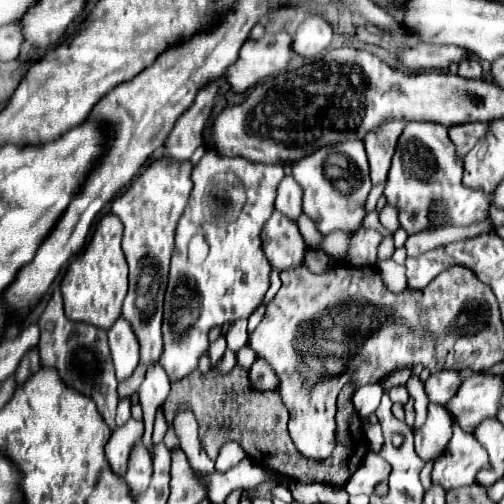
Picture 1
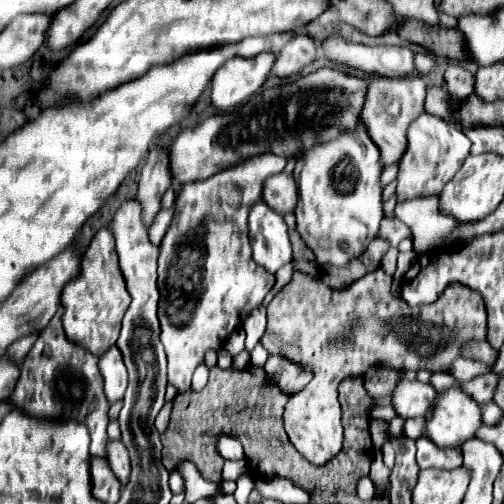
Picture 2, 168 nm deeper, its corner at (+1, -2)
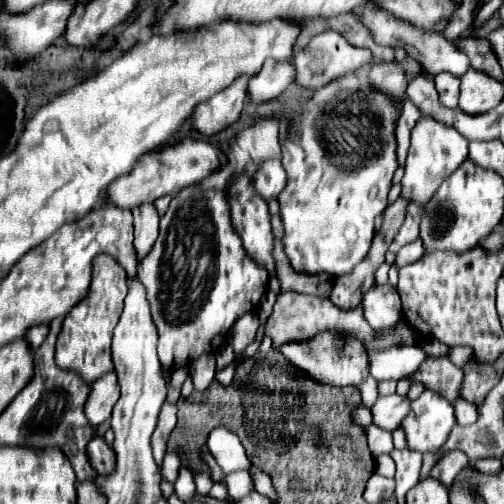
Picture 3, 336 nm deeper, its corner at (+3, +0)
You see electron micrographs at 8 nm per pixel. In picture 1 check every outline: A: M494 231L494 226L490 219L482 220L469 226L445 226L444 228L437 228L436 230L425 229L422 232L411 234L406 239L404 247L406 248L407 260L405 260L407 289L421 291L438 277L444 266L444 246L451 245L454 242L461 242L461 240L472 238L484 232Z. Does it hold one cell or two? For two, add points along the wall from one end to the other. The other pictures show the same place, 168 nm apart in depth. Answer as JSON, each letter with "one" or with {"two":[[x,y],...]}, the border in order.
{"A":{"two":[[443,246],[434,247],[416,257],[410,256],[407,258]]}}

